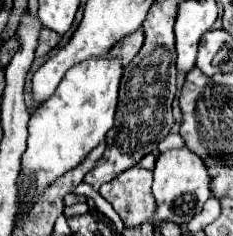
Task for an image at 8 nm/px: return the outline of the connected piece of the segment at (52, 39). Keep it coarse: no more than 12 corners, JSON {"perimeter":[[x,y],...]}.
{"perimeter":[[47,27],[39,35],[35,55],[43,57],[59,43],[59,35]]}

